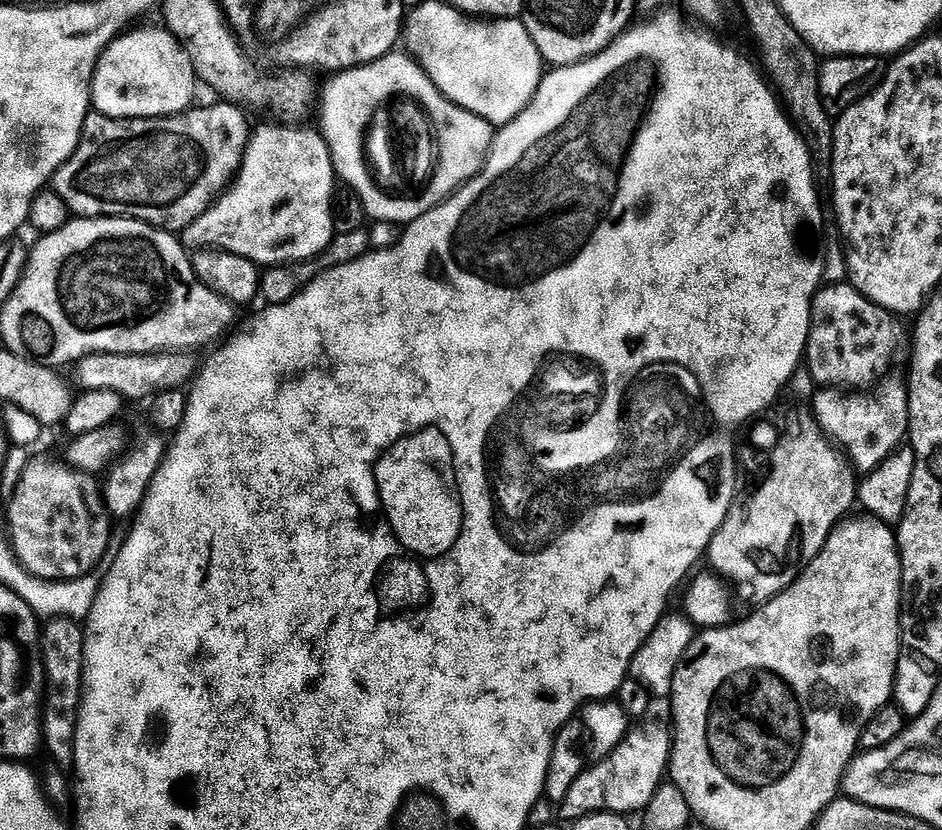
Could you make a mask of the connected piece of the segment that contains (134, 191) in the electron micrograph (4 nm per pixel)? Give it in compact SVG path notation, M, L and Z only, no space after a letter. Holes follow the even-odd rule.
M138 116L140 124L108 124L108 128L112 128L112 136L108 136L108 128L96 127L96 135L83 135L80 138L80 144L76 148L76 153L67 160L64 165L56 171L52 177L50 184L58 195L66 202L69 213L75 214L80 218L91 218L93 216L130 216L134 220L144 220L148 224L154 225L156 228L162 228L166 232L173 234L183 233L184 227L178 224L178 184L184 184L184 175L194 174L197 166L200 164L202 155L200 143L194 140L190 134L184 134L180 130L179 116L159 116L158 118L142 118ZM176 152L180 152L180 160L184 166L176 164Z

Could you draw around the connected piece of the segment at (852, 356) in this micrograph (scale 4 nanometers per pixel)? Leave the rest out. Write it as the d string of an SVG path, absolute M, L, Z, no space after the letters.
M843 282L844 284L832 284L821 287L820 291L816 293L816 297L812 299L812 325L810 326L810 334L808 335L808 351L806 353L806 372L812 375L812 380L824 390L847 390L846 388L853 388L851 391L856 394L863 393L865 390L872 390L877 387L876 383L887 374L892 368L892 363L896 360L896 355L904 348L904 328L899 319L893 313L888 312L882 306L878 306L874 302L870 302L870 298L866 298L858 289L852 287L851 283Z

